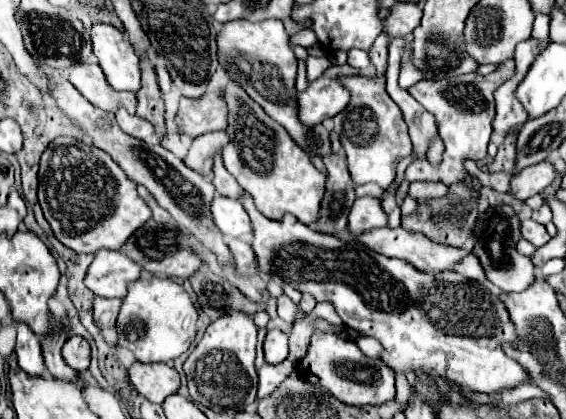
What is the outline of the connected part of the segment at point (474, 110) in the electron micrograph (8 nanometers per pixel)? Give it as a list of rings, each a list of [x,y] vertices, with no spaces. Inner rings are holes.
[[[508,60],[498,66],[496,72],[488,76],[480,74],[462,74],[456,78],[444,78],[444,80],[422,80],[416,86],[410,88],[410,94],[430,112],[434,114],[438,122],[438,133],[444,143],[444,160],[440,166],[430,164],[410,164],[406,168],[406,180],[430,180],[430,182],[442,182],[446,186],[452,184],[466,184],[474,198],[480,198],[480,192],[474,190],[472,176],[466,172],[462,160],[482,160],[486,156],[486,146],[492,134],[492,118],[496,114],[494,110],[494,90],[514,74],[514,60]]]

